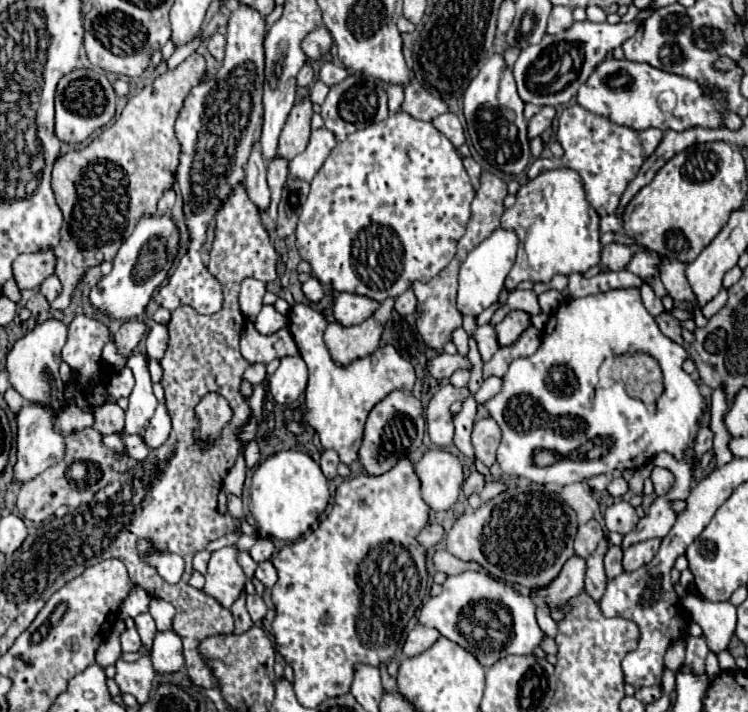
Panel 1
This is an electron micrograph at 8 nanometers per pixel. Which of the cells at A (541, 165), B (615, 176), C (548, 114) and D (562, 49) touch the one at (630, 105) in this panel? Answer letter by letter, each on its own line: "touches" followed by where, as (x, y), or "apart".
A: apart
B: touches (614, 122)
C: apart
D: touches (589, 77)

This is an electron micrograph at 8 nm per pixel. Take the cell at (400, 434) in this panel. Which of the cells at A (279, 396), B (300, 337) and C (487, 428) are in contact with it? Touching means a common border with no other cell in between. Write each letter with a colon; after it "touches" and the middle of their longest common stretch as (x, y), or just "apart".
A: apart
B: touches (369, 413)
C: apart

